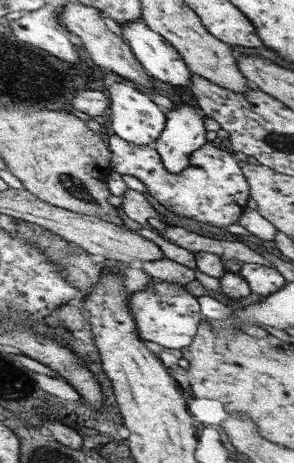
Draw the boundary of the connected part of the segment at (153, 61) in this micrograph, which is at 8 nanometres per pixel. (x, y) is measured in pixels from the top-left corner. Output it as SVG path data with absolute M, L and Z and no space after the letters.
M142 20L122 23L120 27L132 52L151 77L174 86L188 86L192 72L170 42Z

